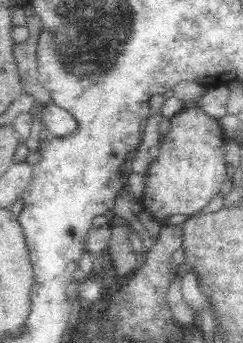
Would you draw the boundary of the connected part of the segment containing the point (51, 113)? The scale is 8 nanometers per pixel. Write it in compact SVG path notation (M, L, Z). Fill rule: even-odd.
M55 103L44 105L37 111L50 138L71 138L80 131L79 120L75 118L73 112Z

